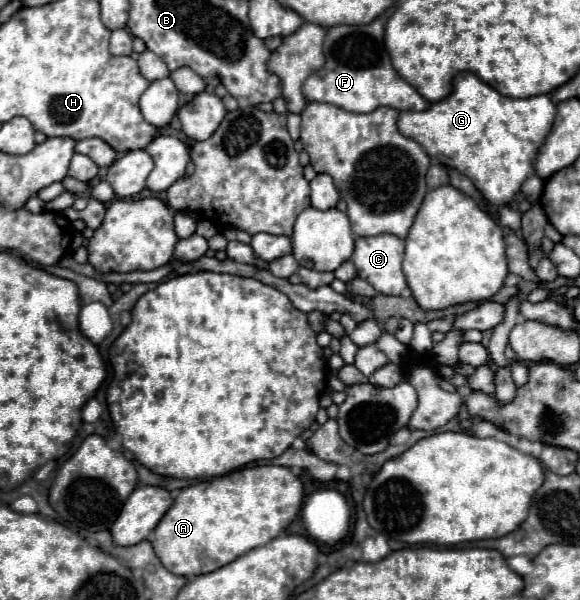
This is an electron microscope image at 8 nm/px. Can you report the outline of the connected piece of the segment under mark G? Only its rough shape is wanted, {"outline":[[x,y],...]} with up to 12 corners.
{"outline":[[461,72],[399,130],[513,202],[555,118]]}

